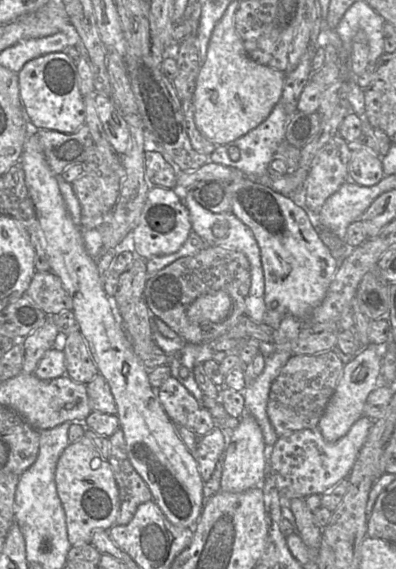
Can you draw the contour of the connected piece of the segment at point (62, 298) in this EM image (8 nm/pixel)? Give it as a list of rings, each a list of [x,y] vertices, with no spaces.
[[[36,271],[25,295],[46,315],[55,315],[73,308],[71,296],[63,287],[60,278],[53,272]]]

